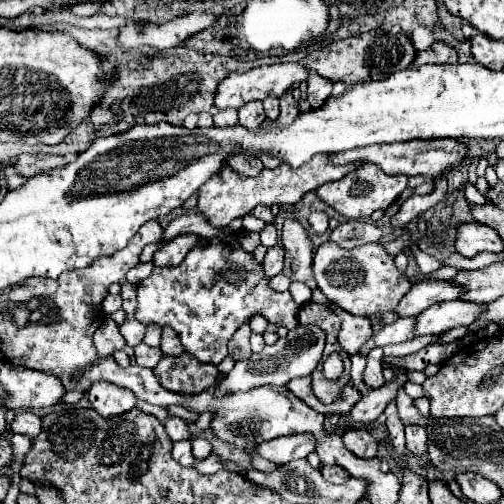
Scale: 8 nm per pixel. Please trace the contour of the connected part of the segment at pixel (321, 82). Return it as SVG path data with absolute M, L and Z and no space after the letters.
M310 73L306 83L308 83L308 97L306 97L306 101L310 103L310 107L316 109L318 105L324 105L324 101L332 93L332 83L326 81L324 77L318 77L318 73Z

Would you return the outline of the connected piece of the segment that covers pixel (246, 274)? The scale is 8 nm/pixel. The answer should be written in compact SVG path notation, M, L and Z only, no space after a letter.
M212 241L208 245L196 245L190 249L186 259L178 267L154 267L154 271L136 285L138 291L138 309L136 309L136 319L144 325L156 323L160 327L172 327L184 349L194 355L196 359L204 363L214 363L218 365L226 355L228 355L228 341L236 333L236 329L244 323L248 323L254 315L262 315L268 323L282 325L286 329L296 329L298 327L298 305L292 299L288 291L278 293L270 289L266 273L262 273L262 263L254 259L252 253L244 249L232 249L220 241Z

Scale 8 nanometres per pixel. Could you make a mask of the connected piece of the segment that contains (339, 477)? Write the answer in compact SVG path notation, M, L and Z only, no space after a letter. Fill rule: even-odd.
M324 465L322 467L322 475L330 483L344 483L346 479L350 479L350 475L346 473L346 469L342 469L338 465Z

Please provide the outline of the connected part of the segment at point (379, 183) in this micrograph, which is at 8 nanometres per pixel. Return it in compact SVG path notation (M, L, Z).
M364 165L364 167L348 173L340 181L324 183L322 187L316 189L316 195L320 197L320 201L334 207L346 219L368 219L376 209L388 209L396 201L396 197L406 189L406 185L408 185L406 175L390 177L390 175L382 173L382 169L378 169L378 165Z

